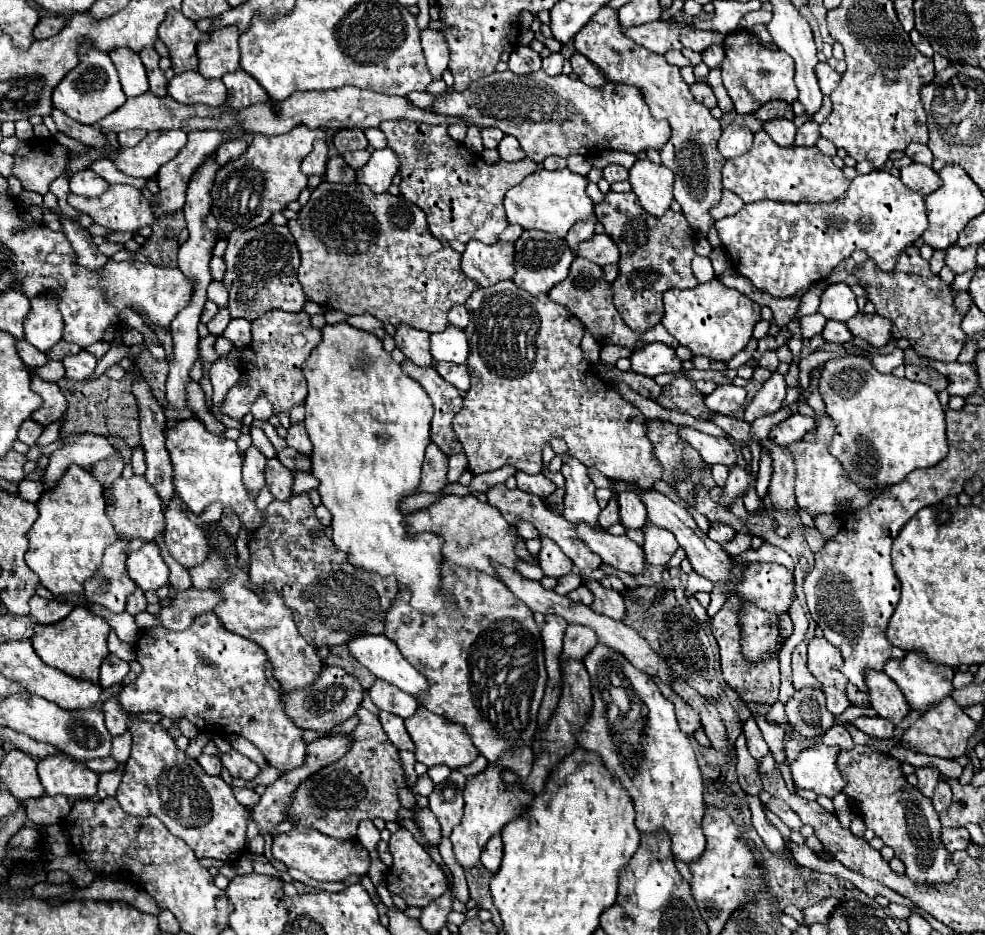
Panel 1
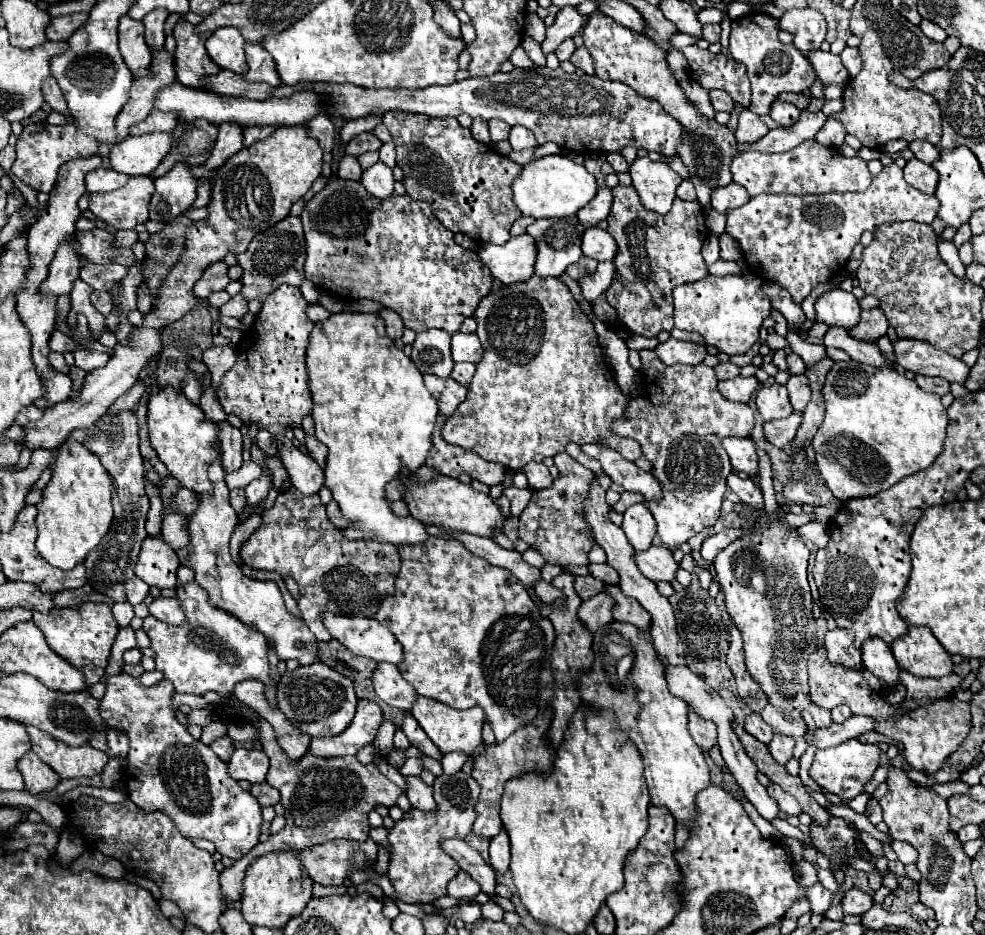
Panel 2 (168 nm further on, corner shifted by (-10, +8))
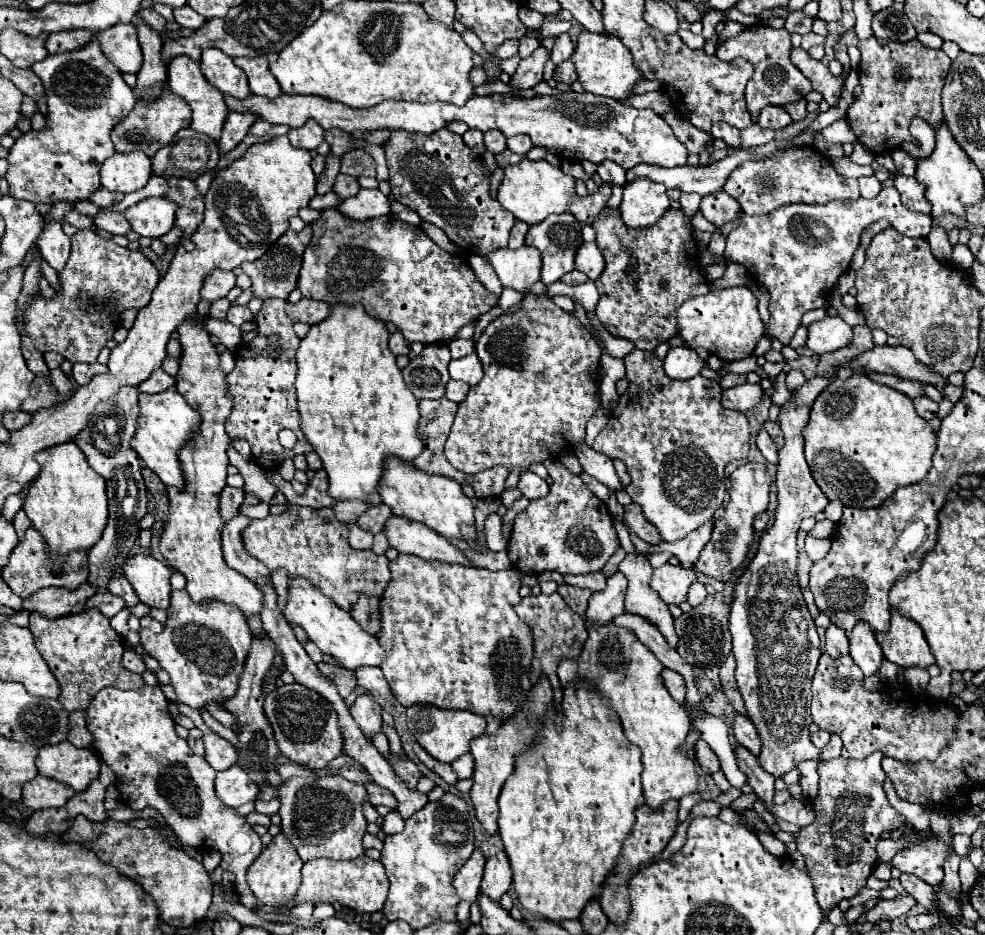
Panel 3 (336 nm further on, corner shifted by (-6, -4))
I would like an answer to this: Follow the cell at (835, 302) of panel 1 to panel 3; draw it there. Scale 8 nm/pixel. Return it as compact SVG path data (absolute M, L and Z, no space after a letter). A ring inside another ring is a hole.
M837 314L837 316L825 316L823 320L817 320L809 324L809 338L807 348L815 354L827 354L835 352L853 340L853 328Z

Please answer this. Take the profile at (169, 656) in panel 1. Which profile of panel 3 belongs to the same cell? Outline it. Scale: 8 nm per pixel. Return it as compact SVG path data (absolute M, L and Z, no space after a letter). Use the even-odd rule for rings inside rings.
M187 590L171 592L171 606L167 608L167 622L161 634L139 630L141 648L159 660L161 668L169 674L177 700L191 708L205 708L209 702L225 702L235 696L239 676L253 640L247 620L235 606L205 602L195 604Z

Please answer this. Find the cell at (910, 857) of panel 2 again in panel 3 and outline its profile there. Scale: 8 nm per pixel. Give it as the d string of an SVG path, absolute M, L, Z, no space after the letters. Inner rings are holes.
M931 838L929 844L919 844L919 846L901 850L891 860L891 864L905 874L913 874L925 880L927 884L937 886L943 880L943 862L947 854L949 854L949 848L943 842Z

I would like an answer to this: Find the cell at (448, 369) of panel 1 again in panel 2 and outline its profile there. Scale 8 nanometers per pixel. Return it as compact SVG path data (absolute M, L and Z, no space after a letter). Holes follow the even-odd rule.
M455 364L453 372L451 372L451 378L457 380L459 384L467 386L471 382L473 374L475 374L475 364Z

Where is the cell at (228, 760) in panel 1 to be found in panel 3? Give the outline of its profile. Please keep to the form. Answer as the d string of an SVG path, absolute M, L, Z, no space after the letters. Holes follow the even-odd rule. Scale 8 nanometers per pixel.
M231 766L225 772L217 772L215 790L219 800L231 808L237 808L245 802L255 802L259 796L257 784L239 766Z

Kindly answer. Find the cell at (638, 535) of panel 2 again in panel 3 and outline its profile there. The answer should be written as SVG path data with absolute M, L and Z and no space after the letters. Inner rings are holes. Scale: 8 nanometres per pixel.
M629 552L623 562L619 564L619 570L627 576L629 588L625 596L625 610L639 614L647 618L651 624L659 628L659 632L665 636L665 640L675 648L677 646L677 634L673 628L673 616L667 610L667 604L659 600L659 594L655 594L649 586L651 578L651 564L645 554Z

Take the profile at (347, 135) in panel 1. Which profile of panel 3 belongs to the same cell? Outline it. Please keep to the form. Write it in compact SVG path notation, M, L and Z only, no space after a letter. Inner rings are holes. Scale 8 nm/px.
M351 150L341 158L341 172L349 176L375 176L375 160L363 150Z

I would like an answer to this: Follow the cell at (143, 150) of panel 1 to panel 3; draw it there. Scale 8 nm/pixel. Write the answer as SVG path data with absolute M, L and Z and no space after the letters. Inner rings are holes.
M125 152L107 158L101 166L101 186L113 192L135 192L151 178L151 158L145 152Z

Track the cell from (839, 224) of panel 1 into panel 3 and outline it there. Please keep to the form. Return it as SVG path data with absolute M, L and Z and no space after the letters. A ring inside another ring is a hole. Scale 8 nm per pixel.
M895 186L883 188L875 198L865 200L865 198L857 198L857 200L831 200L827 204L821 206L809 206L809 204L789 204L783 208L777 208L777 212L769 212L769 214L761 214L761 216L747 216L743 214L739 218L739 226L735 230L731 230L731 234L727 236L727 246L725 246L725 254L723 258L729 262L737 262L741 266L747 268L747 272L767 288L769 296L771 296L771 320L767 326L767 332L771 336L775 336L777 340L781 340L785 346L789 344L789 340L793 338L795 330L801 324L801 316L807 310L813 308L823 308L827 304L827 298L831 294L831 290L835 288L835 282L841 274L847 272L849 262L853 252L859 246L859 236L865 228L869 228L873 222L877 220L889 220L889 224L899 230L901 234L909 236L909 238L927 238L929 230L931 230L931 216L923 214L923 212L911 212L901 204L899 192Z

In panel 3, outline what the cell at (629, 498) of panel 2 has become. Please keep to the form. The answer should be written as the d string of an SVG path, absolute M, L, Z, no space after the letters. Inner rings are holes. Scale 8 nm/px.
M629 504L629 506L625 506L623 520L625 520L627 528L633 530L641 540L645 540L645 542L649 542L649 544L659 544L659 542L661 542L657 530L643 518L639 504Z

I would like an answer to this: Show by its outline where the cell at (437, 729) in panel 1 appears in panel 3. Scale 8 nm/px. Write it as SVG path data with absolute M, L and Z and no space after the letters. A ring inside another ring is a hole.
M415 704L407 708L407 728L413 732L417 742L439 762L453 762L469 752L469 742L485 732L485 718L471 712L441 710L431 704Z

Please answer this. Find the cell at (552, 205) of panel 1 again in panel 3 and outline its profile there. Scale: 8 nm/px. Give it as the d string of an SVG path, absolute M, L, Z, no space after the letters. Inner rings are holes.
M523 160L515 166L505 168L505 178L499 186L497 200L499 204L513 212L517 220L533 226L543 222L549 214L563 214L569 210L571 200L575 198L575 178L563 174L561 168L545 162L545 160Z

